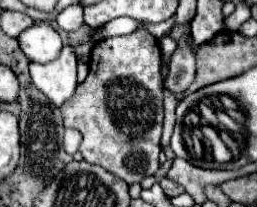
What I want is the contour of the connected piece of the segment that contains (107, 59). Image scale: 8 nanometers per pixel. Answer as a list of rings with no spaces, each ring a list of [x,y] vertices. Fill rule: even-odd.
[[[142,24],[126,36],[104,38],[94,44],[90,72],[78,94],[60,108],[64,126],[82,132],[80,152],[86,162],[102,166],[128,184],[156,174],[160,162],[160,134],[164,120],[164,88],[160,74],[160,44]]]

